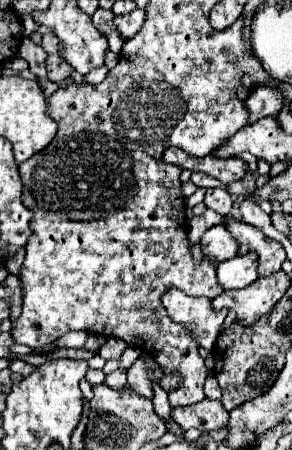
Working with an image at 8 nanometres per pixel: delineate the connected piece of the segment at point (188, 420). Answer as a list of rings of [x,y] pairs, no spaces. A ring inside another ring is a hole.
[[[202,399],[200,403],[188,407],[174,407],[172,417],[182,429],[196,427],[200,431],[220,429],[228,423],[228,411],[222,407],[220,401],[210,399]]]

